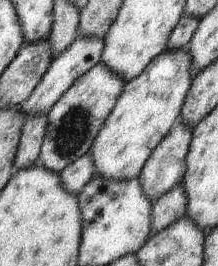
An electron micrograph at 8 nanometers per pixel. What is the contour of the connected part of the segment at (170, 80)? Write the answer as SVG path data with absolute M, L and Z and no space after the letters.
M184 48L176 51L166 49L159 56L156 56L136 79L125 84L121 96L117 99L111 114L105 120L103 128L95 137L88 153L93 161L95 177L99 176L103 179L116 181L138 178L153 149L161 144L161 141L171 132L171 129L179 120L184 98L192 83L190 64L190 54Z

